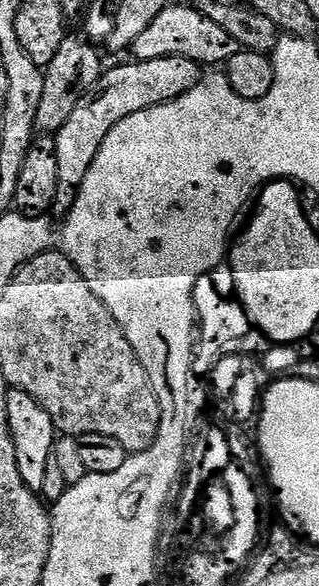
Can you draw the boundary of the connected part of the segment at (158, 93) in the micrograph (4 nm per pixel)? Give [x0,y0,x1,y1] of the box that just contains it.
[52,57,203,215]

